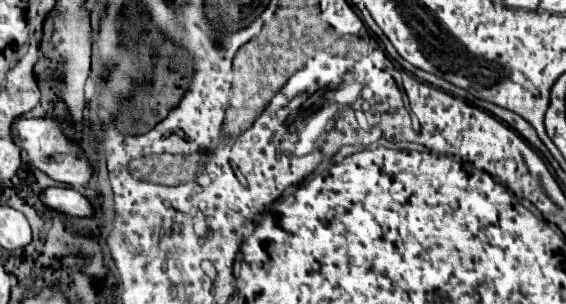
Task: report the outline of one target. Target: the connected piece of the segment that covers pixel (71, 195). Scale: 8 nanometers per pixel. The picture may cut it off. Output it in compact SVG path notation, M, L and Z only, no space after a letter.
M50 187L40 195L40 199L46 207L66 213L66 215L74 215L74 217L92 217L94 215L92 203L76 189Z

